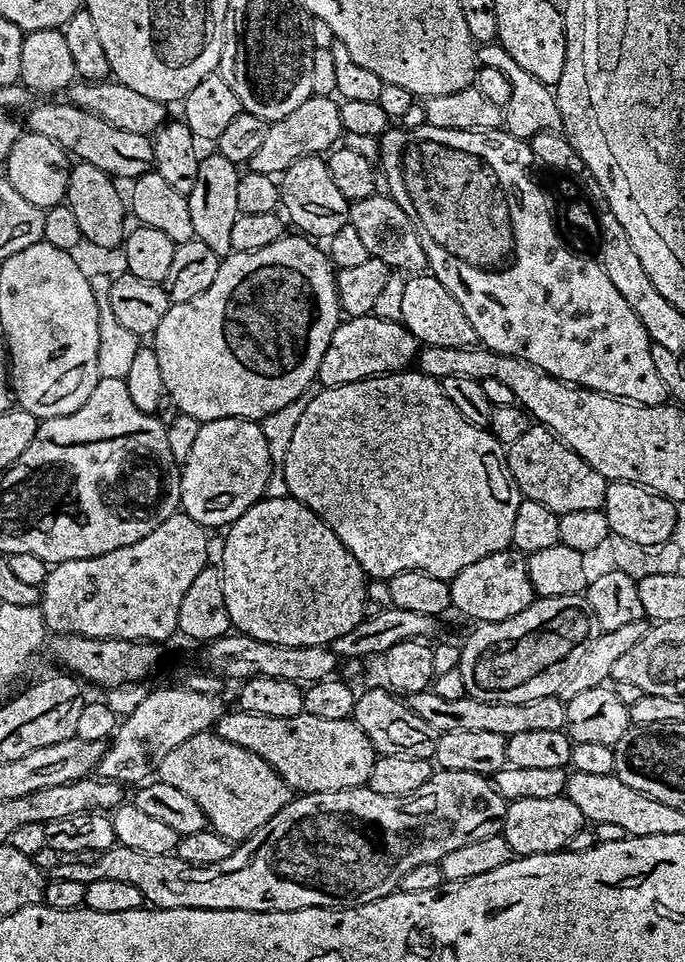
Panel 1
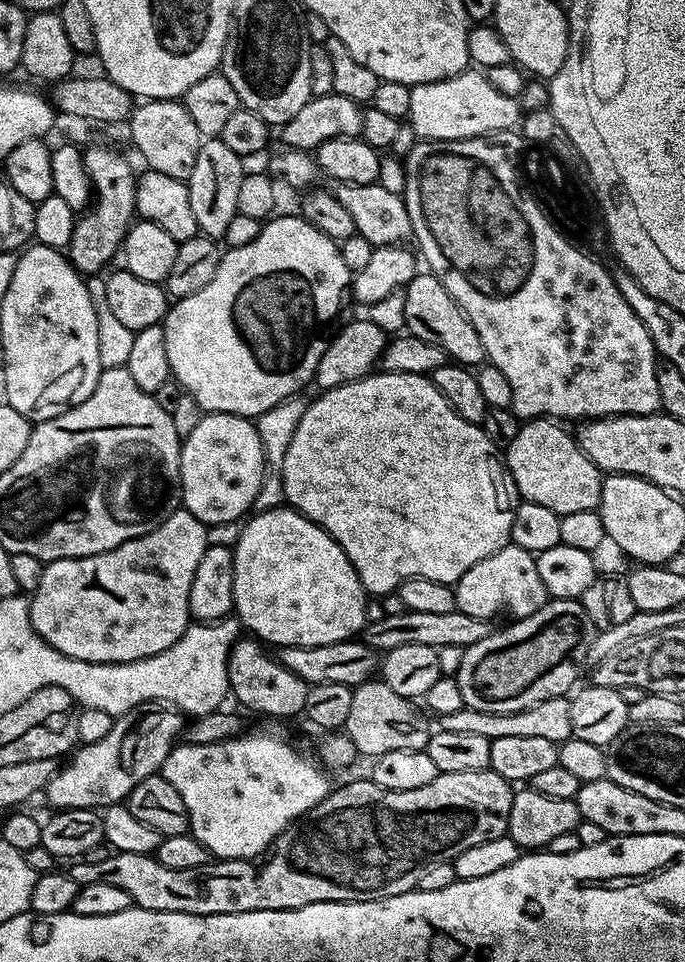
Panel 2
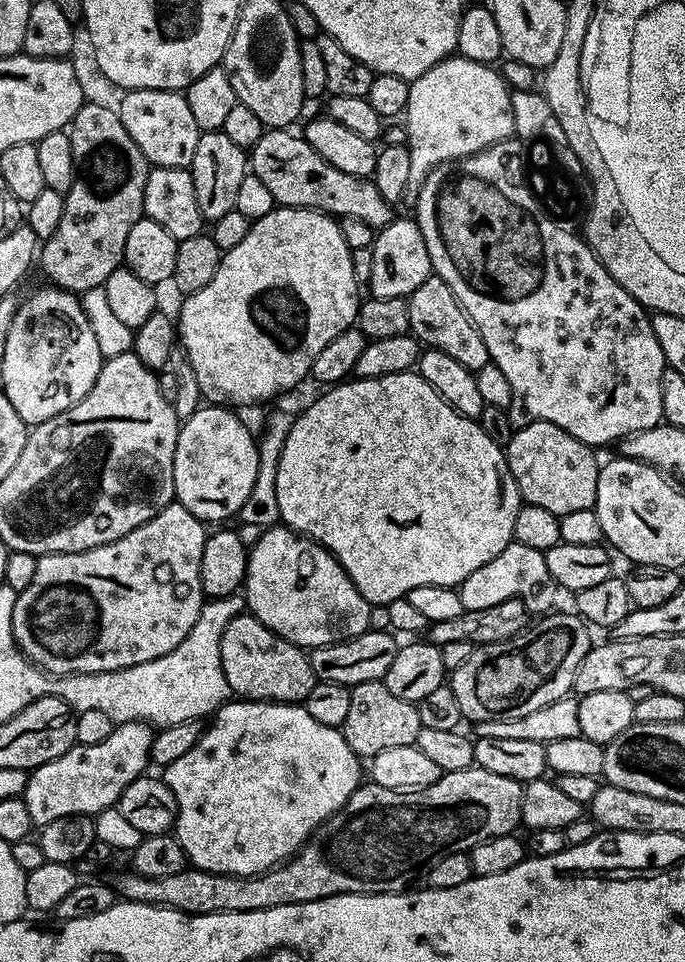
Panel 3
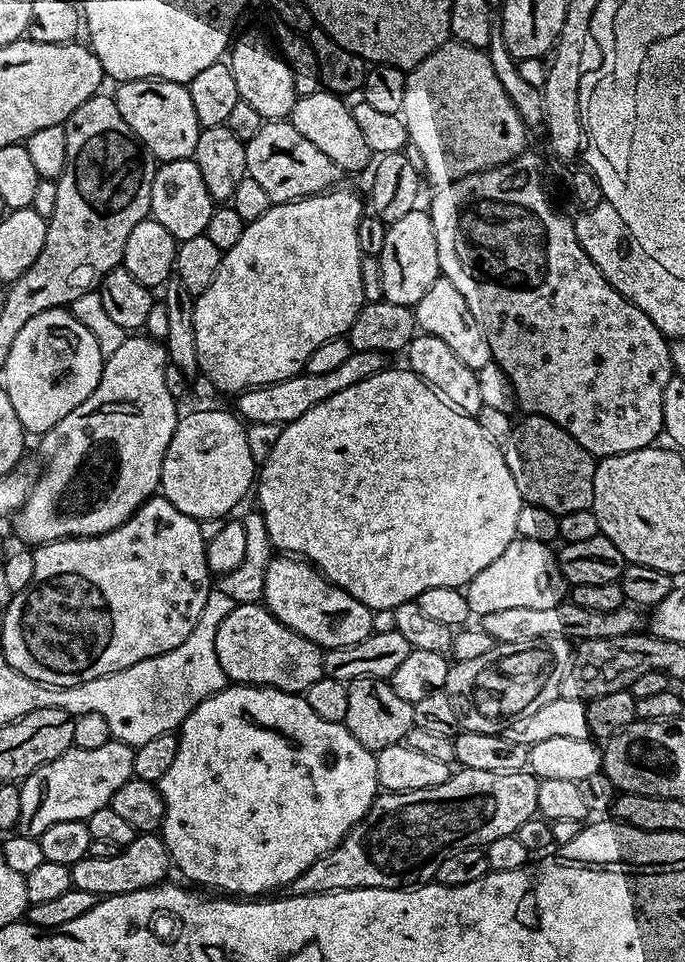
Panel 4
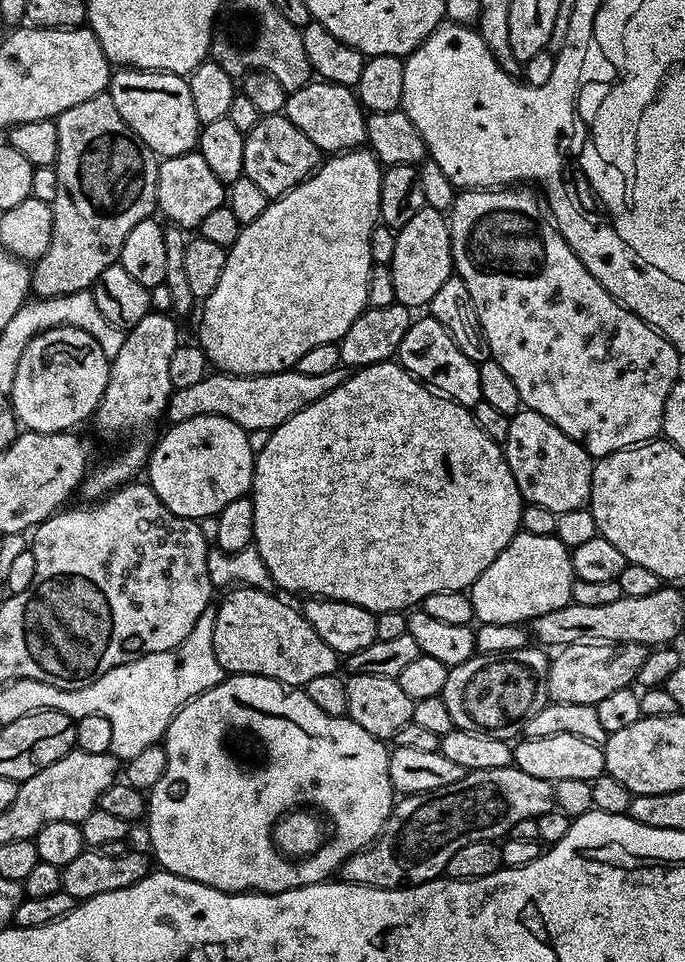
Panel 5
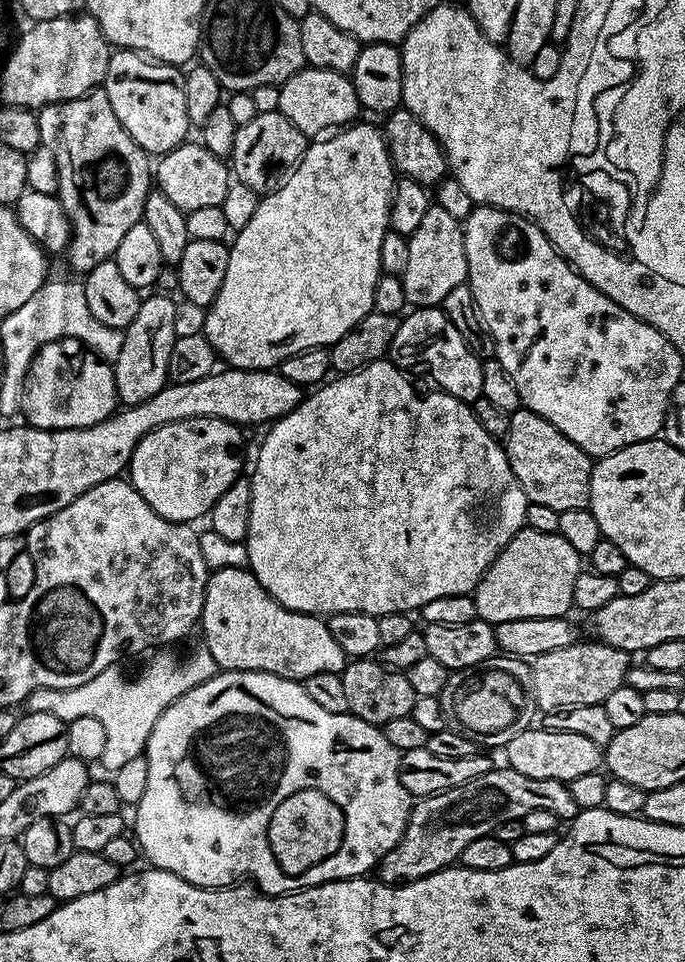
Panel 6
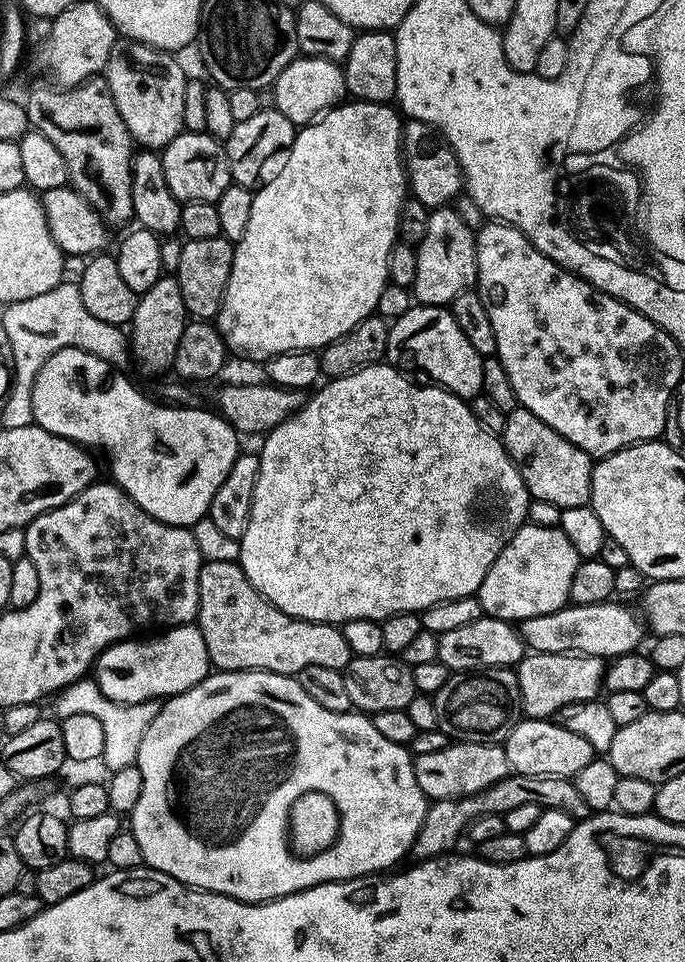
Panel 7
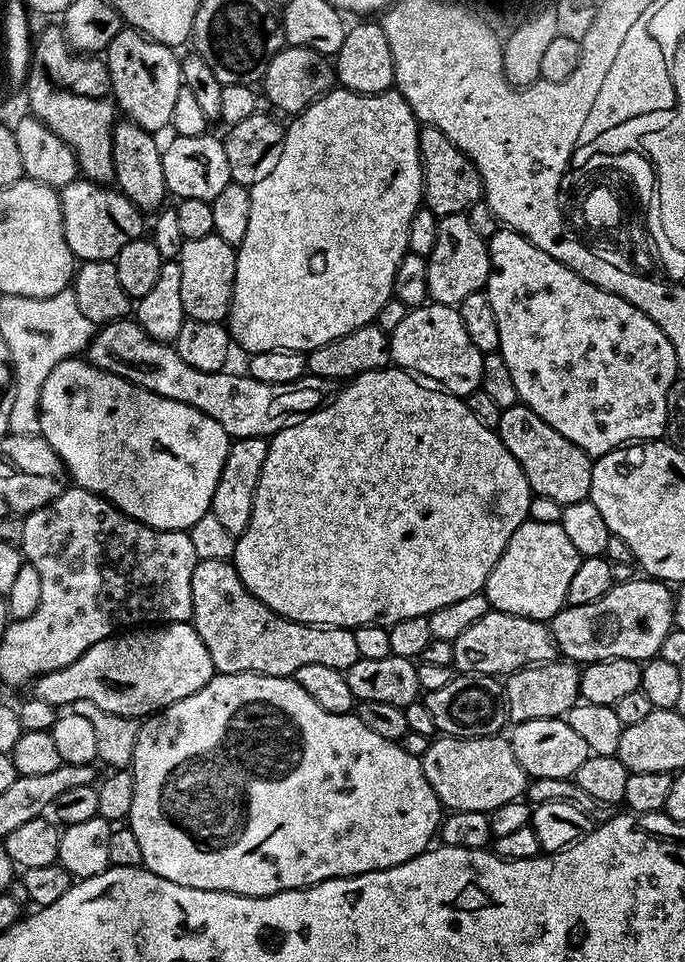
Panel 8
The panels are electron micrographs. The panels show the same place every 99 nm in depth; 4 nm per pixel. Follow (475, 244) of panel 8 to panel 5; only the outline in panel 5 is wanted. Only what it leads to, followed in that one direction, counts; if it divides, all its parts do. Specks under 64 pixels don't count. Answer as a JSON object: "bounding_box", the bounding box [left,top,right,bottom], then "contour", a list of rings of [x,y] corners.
{"bounding_box":[390,207,454,310],"contour":[[[424,207],[398,229],[394,242],[394,258],[390,265],[394,278],[396,303],[413,310],[423,309],[438,294],[438,290],[454,274],[450,230],[445,213]]]}

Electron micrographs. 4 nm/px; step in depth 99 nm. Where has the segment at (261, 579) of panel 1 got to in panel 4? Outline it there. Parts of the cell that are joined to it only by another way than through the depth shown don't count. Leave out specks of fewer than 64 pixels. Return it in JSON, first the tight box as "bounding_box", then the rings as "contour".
{"bounding_box":[262,554,373,650],"contour":[[[291,554],[273,555],[272,561],[266,566],[266,586],[262,603],[270,610],[270,614],[274,614],[274,618],[278,618],[278,622],[282,622],[282,626],[302,634],[302,638],[320,645],[324,650],[338,646],[354,646],[373,633],[373,609],[367,608],[362,602],[358,602],[358,598],[330,582],[315,564],[309,564],[307,560]]]}

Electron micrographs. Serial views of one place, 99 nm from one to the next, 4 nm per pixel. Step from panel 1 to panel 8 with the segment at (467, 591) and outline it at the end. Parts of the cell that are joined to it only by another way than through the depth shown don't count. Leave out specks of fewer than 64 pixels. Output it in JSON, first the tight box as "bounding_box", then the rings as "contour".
{"bounding_box":[483,520,581,622],"contour":[[[525,520],[522,526],[518,526],[518,530],[514,530],[510,542],[506,542],[506,550],[502,550],[502,558],[498,558],[494,570],[490,570],[490,578],[484,583],[483,594],[488,600],[489,609],[525,616],[541,622],[551,621],[552,616],[561,612],[568,604],[566,590],[570,590],[570,581],[574,579],[581,559],[578,550],[574,550],[566,530],[562,530],[560,523]]]}

